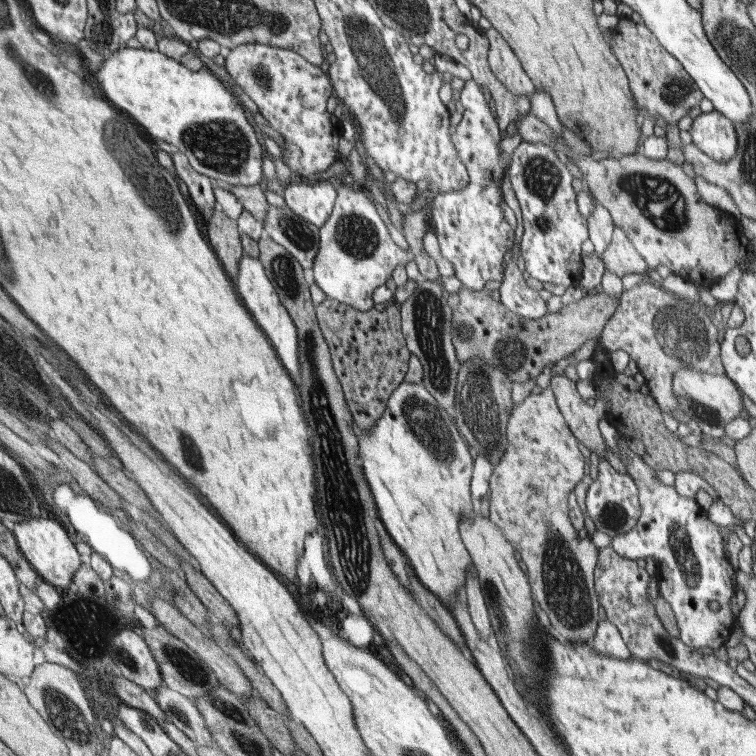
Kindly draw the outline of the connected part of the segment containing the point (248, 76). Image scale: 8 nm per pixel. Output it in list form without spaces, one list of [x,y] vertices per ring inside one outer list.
[[[246,43],[231,49],[225,69],[258,106],[270,128],[280,132],[284,140],[280,146],[282,161],[295,179],[312,180],[314,175],[330,169],[338,158],[339,138],[344,135],[342,123],[326,108],[326,100],[332,96],[332,84],[320,67],[290,49]]]

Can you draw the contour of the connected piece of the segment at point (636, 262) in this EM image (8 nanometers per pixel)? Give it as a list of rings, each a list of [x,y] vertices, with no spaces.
[[[615,228],[613,235],[602,255],[605,270],[614,272],[622,279],[627,274],[645,274],[648,262],[638,252],[628,234],[620,228]]]

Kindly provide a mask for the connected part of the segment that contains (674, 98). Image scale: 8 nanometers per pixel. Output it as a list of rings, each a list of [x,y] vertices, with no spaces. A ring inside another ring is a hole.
[[[630,17],[620,18],[618,25],[610,28],[610,43],[618,62],[630,73],[630,84],[640,115],[647,111],[656,122],[662,116],[666,124],[674,125],[688,115],[692,107],[700,104],[703,92],[693,77],[644,23],[636,23]]]

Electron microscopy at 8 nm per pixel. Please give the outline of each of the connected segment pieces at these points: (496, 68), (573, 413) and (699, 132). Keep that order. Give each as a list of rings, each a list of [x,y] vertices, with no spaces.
[[[488,28],[483,34],[490,42],[489,64],[498,80],[514,96],[526,96],[530,99],[536,91],[536,86],[520,64],[517,53],[508,46],[508,42],[496,28]]]
[[[566,374],[554,375],[550,386],[574,436],[582,441],[588,453],[596,452],[600,459],[604,459],[606,445],[598,424],[606,417],[610,409],[610,400],[596,396],[595,405],[588,405],[578,392],[576,382],[569,379]]]
[[[720,111],[701,113],[692,121],[692,144],[716,161],[729,161],[737,153],[733,122]]]

